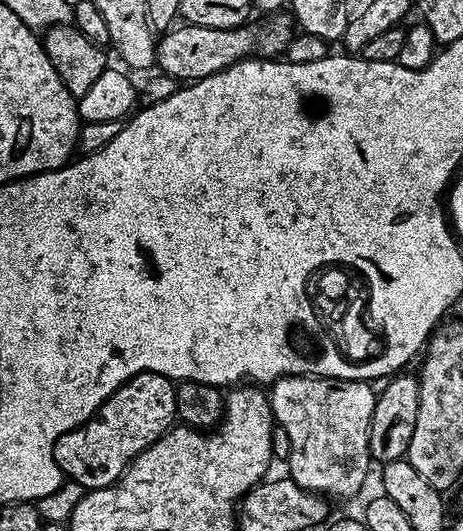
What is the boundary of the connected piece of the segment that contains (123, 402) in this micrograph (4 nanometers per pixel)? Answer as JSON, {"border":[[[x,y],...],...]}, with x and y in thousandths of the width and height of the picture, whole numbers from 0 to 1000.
{"border":[[[313,699],[287,706],[266,729],[251,733],[251,740],[242,740],[242,748],[233,748],[212,765],[210,778],[190,795],[138,814],[121,831],[117,864],[125,872],[125,881],[134,885],[136,896],[145,904],[168,910],[181,921],[244,917],[255,900],[272,889],[289,859],[330,838],[348,819],[356,819],[367,810],[378,795],[384,772],[376,731],[378,723],[371,716],[346,702]]]}

